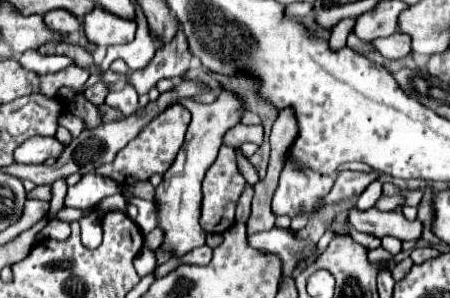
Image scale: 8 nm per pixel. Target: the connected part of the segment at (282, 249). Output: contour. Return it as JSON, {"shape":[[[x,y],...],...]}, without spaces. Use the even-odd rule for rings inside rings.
{"shape":[[[272,228],[266,232],[254,232],[248,234],[248,244],[252,248],[258,250],[266,250],[266,252],[276,252],[282,260],[282,279],[293,277],[293,272],[296,270],[296,264],[314,252],[316,244],[310,244],[306,240],[300,240],[292,234],[288,234],[282,228]]]}

